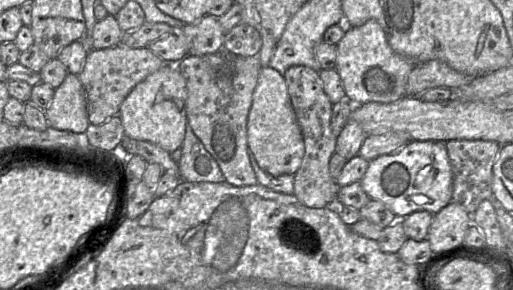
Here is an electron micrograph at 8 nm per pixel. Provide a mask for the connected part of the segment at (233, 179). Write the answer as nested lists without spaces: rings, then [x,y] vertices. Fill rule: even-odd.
[[[188,54],[177,63],[187,84],[186,120],[205,149],[218,163],[226,182],[234,186],[257,184],[249,160],[247,120],[262,68],[258,55],[235,59],[231,73],[216,71],[205,56]]]

